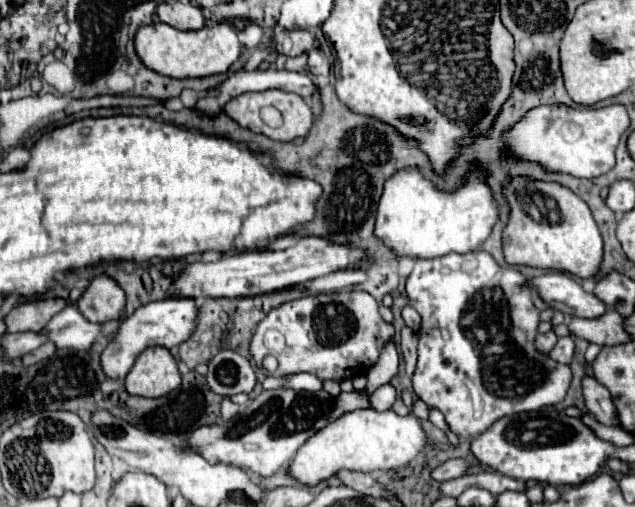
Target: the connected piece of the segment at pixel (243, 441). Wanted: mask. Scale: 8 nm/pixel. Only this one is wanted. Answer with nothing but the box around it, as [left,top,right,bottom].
[185,342,399,476]

